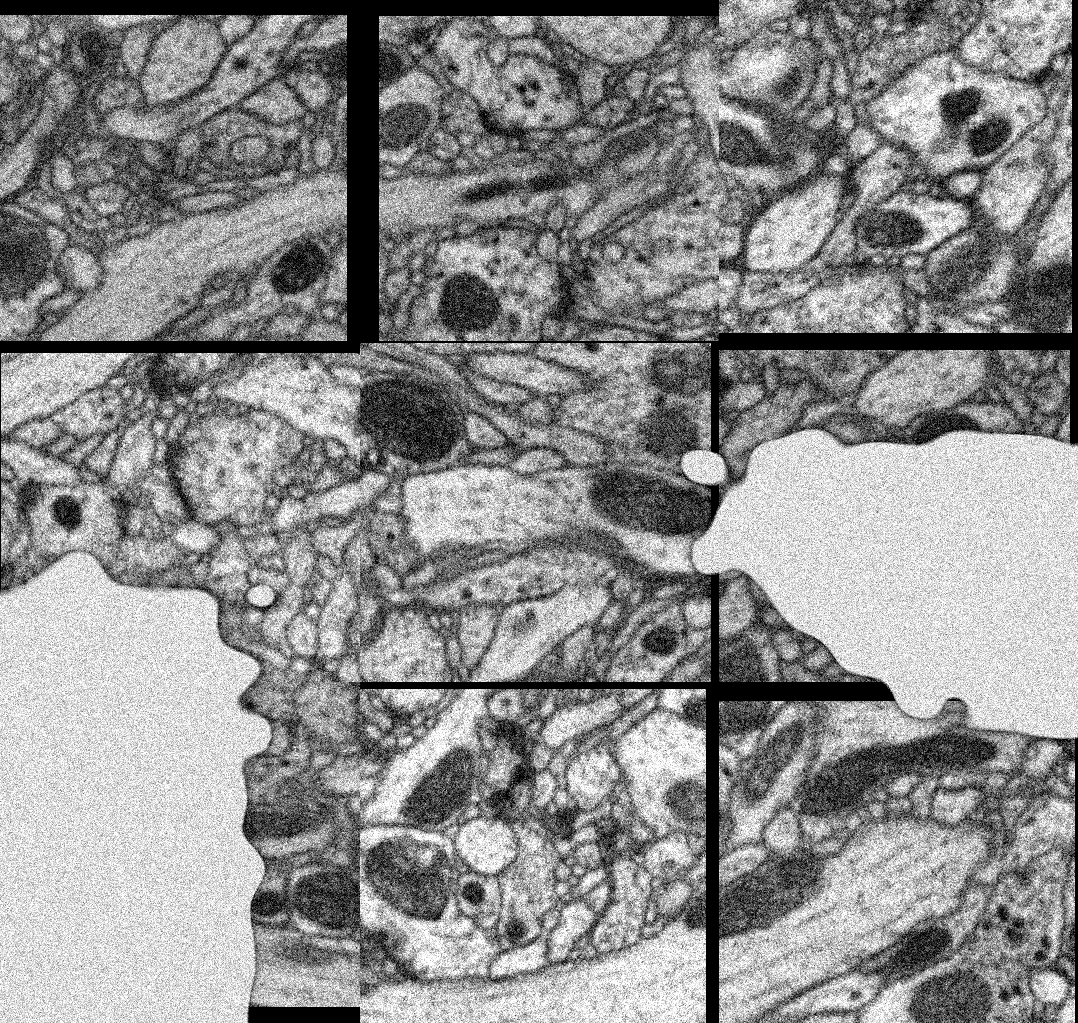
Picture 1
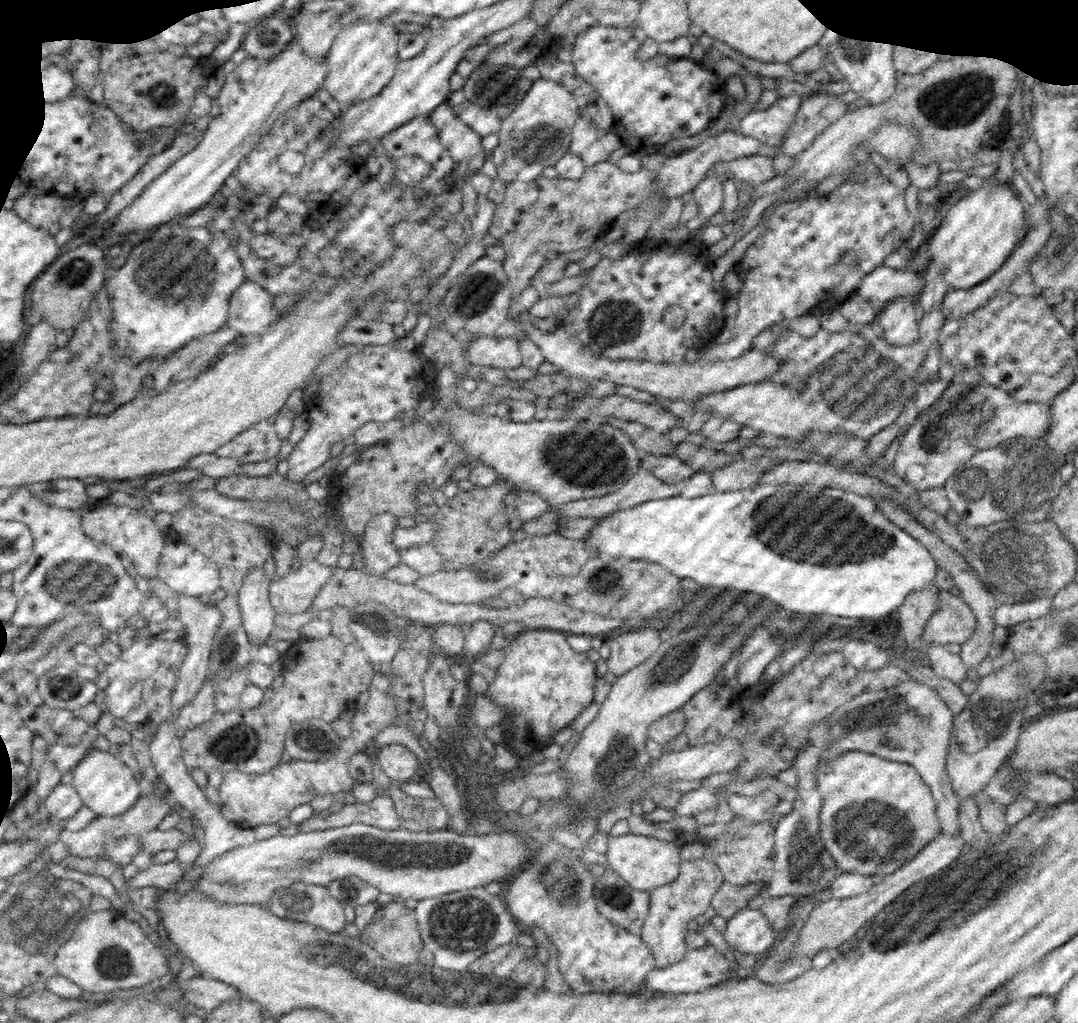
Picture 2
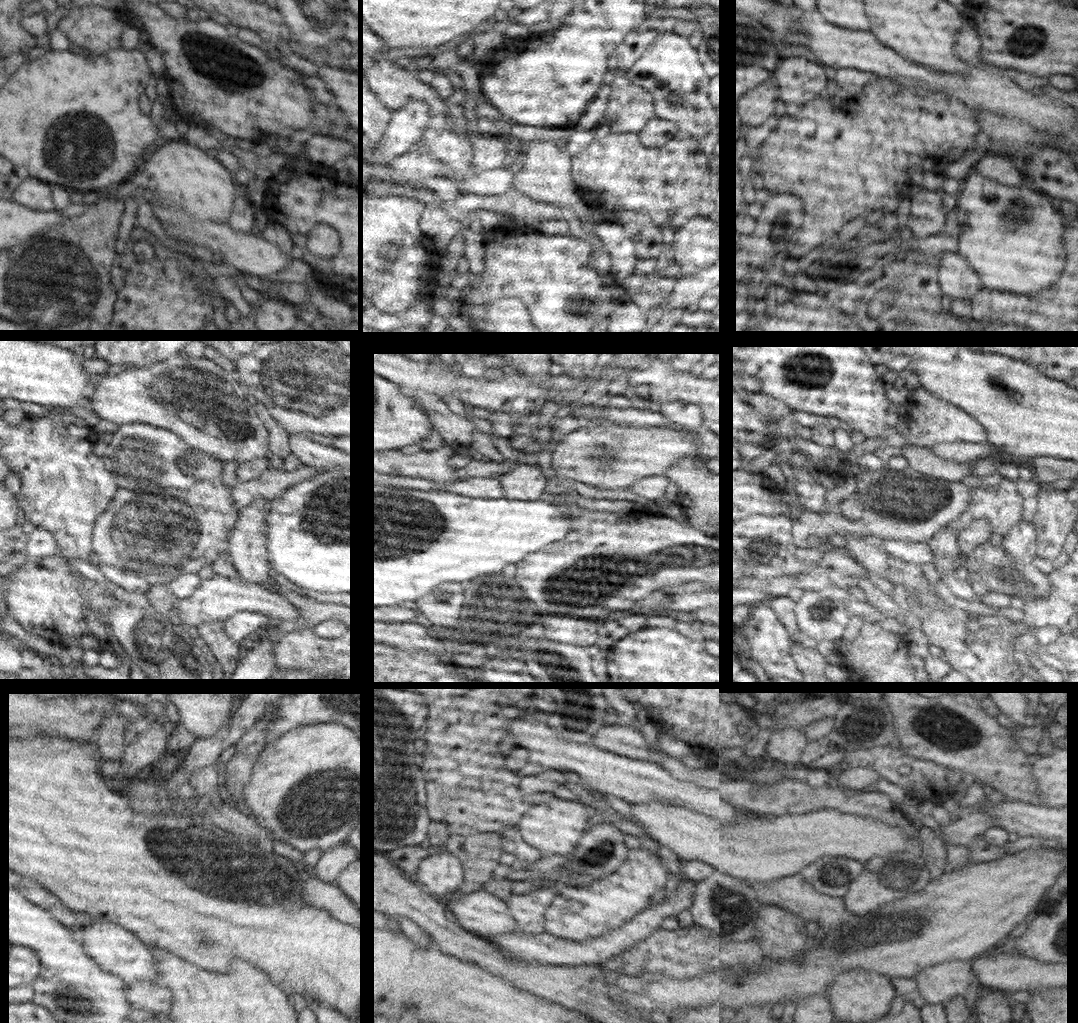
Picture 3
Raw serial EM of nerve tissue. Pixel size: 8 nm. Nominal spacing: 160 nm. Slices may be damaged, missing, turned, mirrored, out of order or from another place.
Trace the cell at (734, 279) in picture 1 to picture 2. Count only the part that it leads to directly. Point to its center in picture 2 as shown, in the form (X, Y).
(900, 328)

